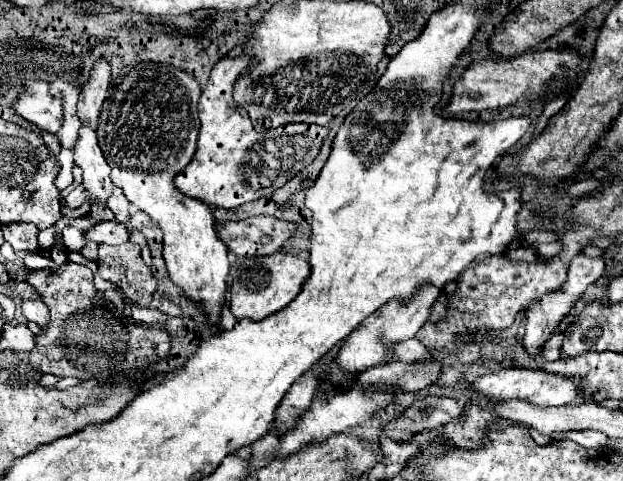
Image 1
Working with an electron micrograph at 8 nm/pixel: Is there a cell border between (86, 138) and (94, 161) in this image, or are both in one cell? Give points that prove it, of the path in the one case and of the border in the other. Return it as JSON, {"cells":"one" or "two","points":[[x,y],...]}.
{"cells":"one","points":[[93,158]]}

